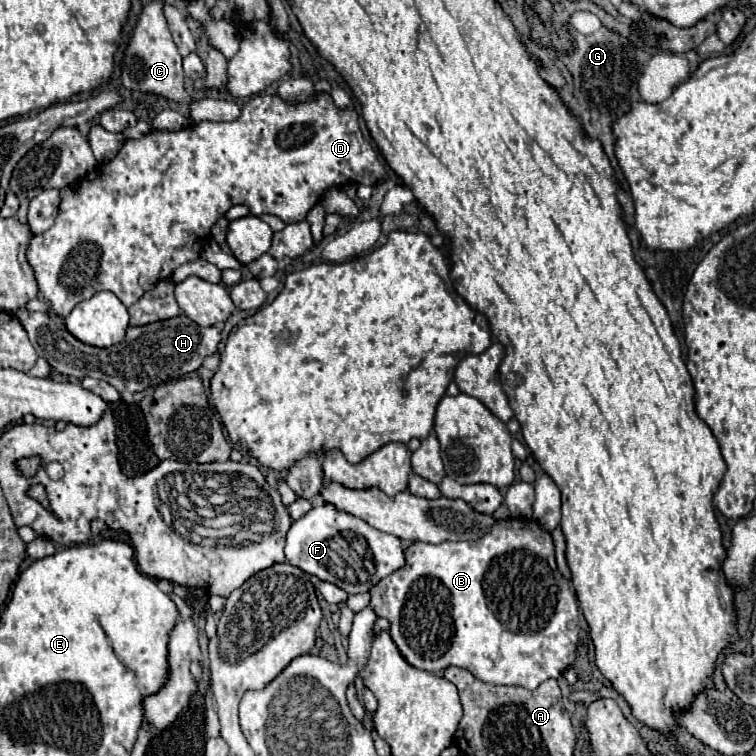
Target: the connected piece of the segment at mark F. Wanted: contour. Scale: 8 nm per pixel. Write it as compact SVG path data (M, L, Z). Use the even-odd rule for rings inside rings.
M329 502L313 506L291 524L287 532L285 558L303 572L343 588L347 594L369 592L381 578L405 564L401 540L397 536L369 526L365 520L349 512L341 512Z

